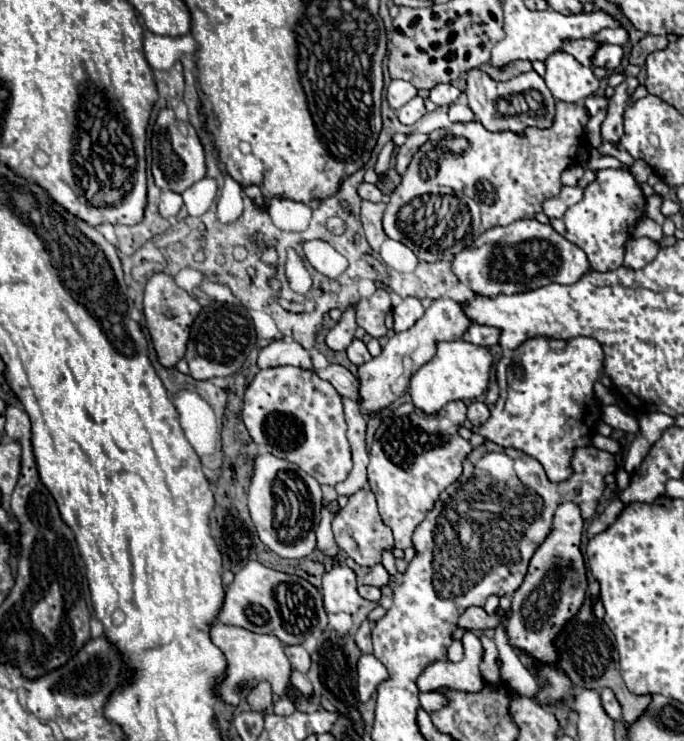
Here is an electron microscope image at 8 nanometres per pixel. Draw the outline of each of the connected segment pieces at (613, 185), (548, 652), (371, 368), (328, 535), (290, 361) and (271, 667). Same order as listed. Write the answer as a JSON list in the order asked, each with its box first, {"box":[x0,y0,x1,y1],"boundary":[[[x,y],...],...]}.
[{"box":[551,169,645,273],"boundary":[[[601,169],[597,179],[587,185],[583,201],[569,207],[563,219],[551,219],[551,227],[587,253],[593,271],[605,273],[623,265],[625,241],[633,233],[637,221],[643,217],[643,209],[645,195],[629,171]]]},{"box":[505,503,587,707],"boundary":[[[575,503],[559,505],[553,517],[553,529],[547,535],[547,541],[543,541],[543,545],[539,545],[539,549],[531,557],[525,581],[511,599],[511,617],[505,621],[509,645],[515,651],[527,653],[537,665],[535,677],[541,689],[535,695],[535,701],[541,707],[553,707],[559,701],[569,701],[575,693],[575,685],[559,667],[555,639],[563,631],[563,627],[579,613],[587,593],[587,569],[579,549],[581,533],[583,519],[579,507]]]},{"box":[359,297,471,415],"boundary":[[[441,297],[435,299],[433,305],[425,311],[425,315],[407,331],[395,333],[383,347],[379,357],[363,363],[359,367],[359,381],[361,381],[361,411],[373,415],[385,407],[389,407],[395,399],[407,393],[411,375],[423,367],[435,355],[435,345],[439,341],[457,341],[469,329],[471,319],[463,311],[463,303]]]},{"box":[317,509,341,557],"boundary":[[[327,509],[321,511],[321,523],[319,523],[319,529],[317,529],[317,547],[319,549],[325,549],[325,553],[329,557],[335,557],[341,549],[337,547],[335,539],[333,539],[333,531],[331,531],[331,513],[327,513]]]},{"box":[257,341,311,369],"boundary":[[[271,341],[267,347],[259,351],[257,365],[259,369],[279,367],[279,365],[311,369],[311,359],[309,353],[297,341]]]},{"box":[211,623,291,705],"boundary":[[[215,623],[211,627],[211,641],[223,651],[229,663],[227,677],[219,687],[219,697],[225,703],[237,705],[241,699],[247,697],[247,693],[253,687],[257,687],[259,681],[269,681],[273,687],[273,693],[279,697],[285,697],[287,691],[291,689],[291,663],[283,653],[281,641],[275,635],[257,635],[247,629]]]}]

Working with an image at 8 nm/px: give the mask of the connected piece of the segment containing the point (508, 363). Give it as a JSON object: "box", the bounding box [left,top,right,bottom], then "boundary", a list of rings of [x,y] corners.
{"box":[473,337,603,481],"boundary":[[[531,337],[513,351],[505,351],[497,363],[497,383],[505,389],[501,399],[491,409],[491,417],[481,427],[473,427],[475,433],[501,445],[513,447],[537,459],[551,481],[565,481],[571,475],[571,455],[575,447],[589,445],[593,427],[601,417],[601,407],[593,395],[593,383],[603,373],[603,349],[593,337],[573,337],[573,339],[549,339]]]}

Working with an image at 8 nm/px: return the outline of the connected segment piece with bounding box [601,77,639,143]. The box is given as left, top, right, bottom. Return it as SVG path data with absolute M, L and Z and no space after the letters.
M627 77L619 87L615 87L615 95L609 99L607 107L607 119L601 125L601 135L609 143L617 143L623 135L623 113L625 107L631 103L629 97L639 87L639 81L635 77Z

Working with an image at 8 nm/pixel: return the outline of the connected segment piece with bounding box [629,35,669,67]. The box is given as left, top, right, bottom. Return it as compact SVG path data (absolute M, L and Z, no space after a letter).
M645 35L631 51L629 55L629 63L633 65L645 65L645 59L647 55L651 55L653 51L659 51L659 49L665 49L667 47L667 37L657 37L657 35Z

